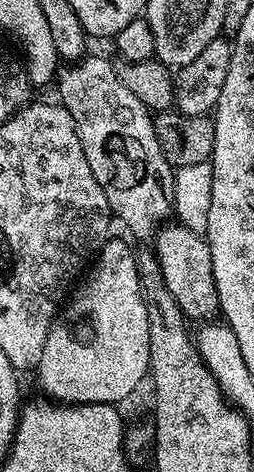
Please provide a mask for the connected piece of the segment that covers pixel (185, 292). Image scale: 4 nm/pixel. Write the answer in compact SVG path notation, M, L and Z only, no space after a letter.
M179 223L163 224L153 238L152 252L160 263L164 287L172 291L172 299L180 303L180 311L184 316L193 320L195 317L198 323L206 323L219 316L216 283L212 271L212 251L203 234L190 231Z

